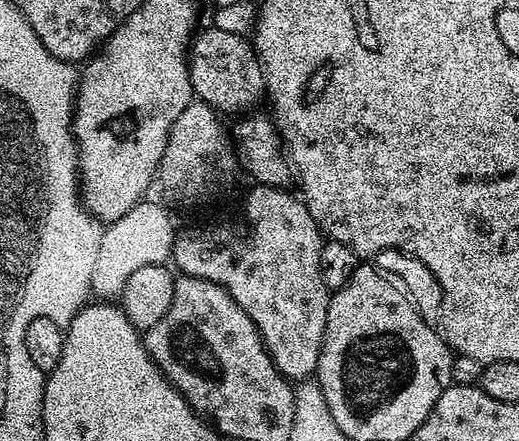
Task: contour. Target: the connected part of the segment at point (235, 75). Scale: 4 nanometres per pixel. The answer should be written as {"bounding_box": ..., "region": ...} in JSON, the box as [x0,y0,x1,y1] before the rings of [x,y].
{"bounding_box":[188,27,267,115],"region":[[[207,27],[206,30],[199,32],[197,36],[191,40],[188,46],[188,64],[190,67],[190,86],[194,88],[194,97],[197,100],[204,102],[205,105],[211,105],[215,111],[219,114],[225,115],[225,113],[242,113],[238,115],[246,115],[251,111],[257,110],[254,109],[257,107],[261,101],[264,101],[264,98],[267,96],[266,91],[266,75],[262,72],[262,64],[260,63],[260,59],[258,58],[258,53],[255,51],[254,46],[252,44],[251,38],[249,36],[243,35],[241,33],[233,33],[232,31],[220,31],[219,29],[215,29],[213,27]]]}

